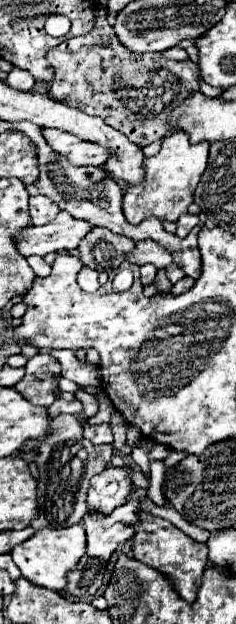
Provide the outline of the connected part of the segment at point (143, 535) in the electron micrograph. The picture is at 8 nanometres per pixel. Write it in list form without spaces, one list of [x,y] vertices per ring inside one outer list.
[[[138,509],[138,519],[140,519],[140,523],[134,527],[134,537],[132,537],[134,559],[160,571],[164,577],[170,579],[170,583],[174,585],[174,589],[178,591],[178,595],[184,601],[194,603],[198,597],[198,587],[200,587],[202,575],[206,571],[206,565],[208,565],[206,543],[196,543],[186,533],[176,529],[170,521],[154,517],[154,515],[144,513],[140,509]]]

